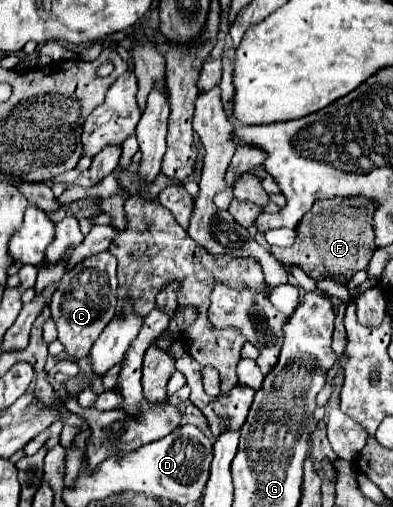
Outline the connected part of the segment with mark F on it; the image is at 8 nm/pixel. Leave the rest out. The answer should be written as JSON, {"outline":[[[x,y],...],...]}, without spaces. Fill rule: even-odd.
{"outline":[[[343,197],[331,201],[315,201],[313,209],[299,221],[297,237],[291,247],[271,247],[271,253],[285,265],[297,265],[313,281],[333,279],[345,285],[357,271],[365,269],[375,245],[373,213],[375,203],[365,197]]]}

